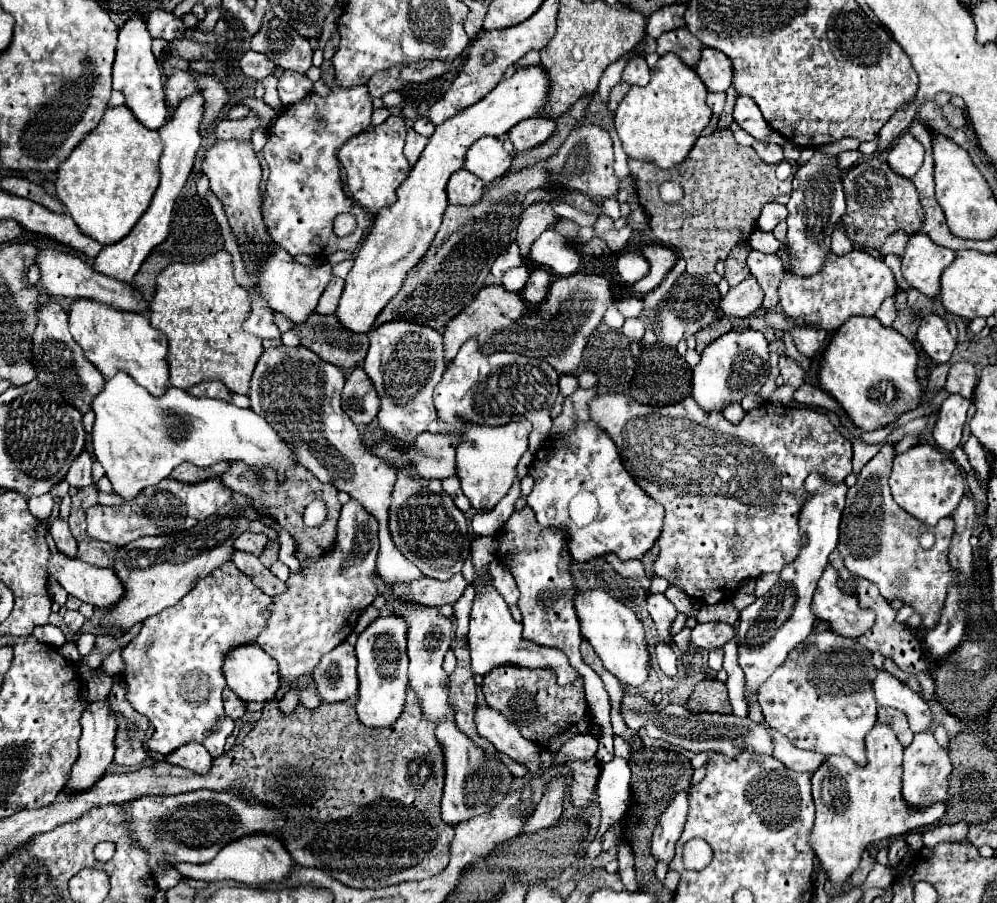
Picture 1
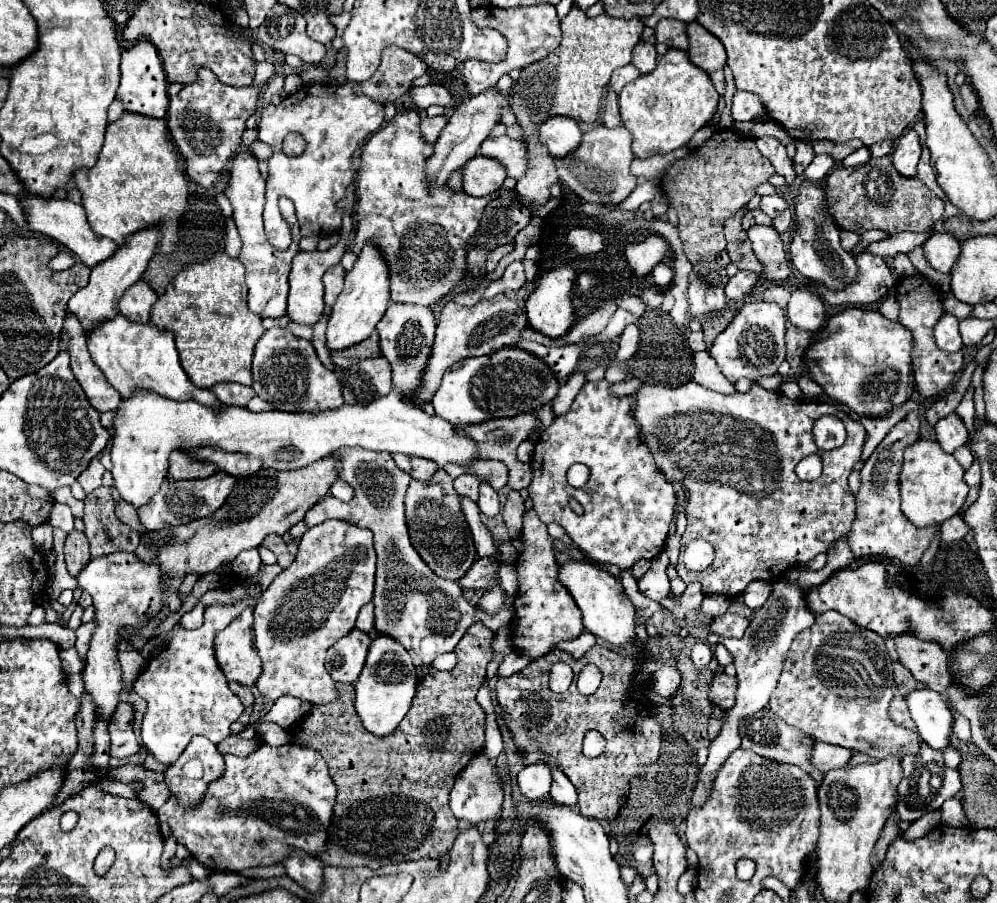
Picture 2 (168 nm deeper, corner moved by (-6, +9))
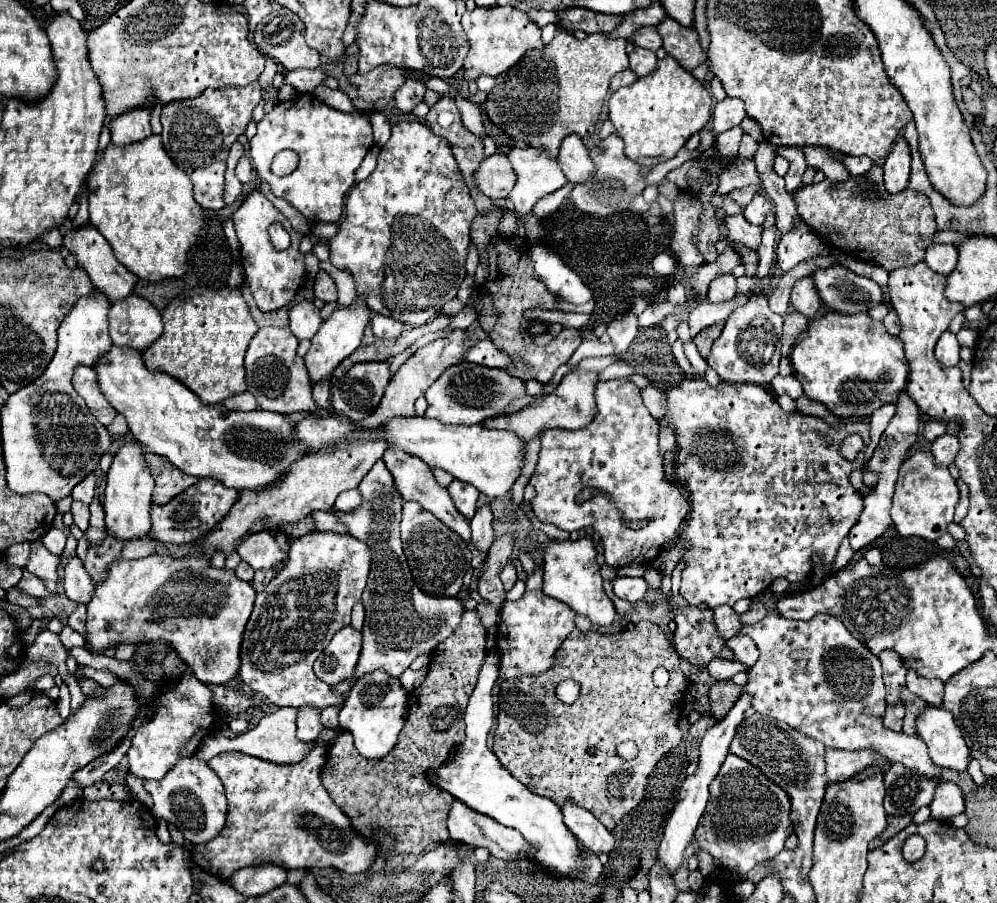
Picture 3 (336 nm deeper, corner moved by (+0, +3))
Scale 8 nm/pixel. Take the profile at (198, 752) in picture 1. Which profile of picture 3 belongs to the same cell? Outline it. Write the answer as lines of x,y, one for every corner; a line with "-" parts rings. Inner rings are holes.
185,757
163,779
145,781
143,787
151,793
155,801
153,805
155,817
173,823
183,833
185,849
191,849
191,845
211,841
223,829
227,817
225,791
217,773
205,761
195,757

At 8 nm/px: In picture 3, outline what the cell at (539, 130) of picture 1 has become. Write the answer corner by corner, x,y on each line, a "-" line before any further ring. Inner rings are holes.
567,135
563,139
561,151
559,151
559,163
565,177
571,183
589,181
595,175
595,163
591,161
587,147
577,135

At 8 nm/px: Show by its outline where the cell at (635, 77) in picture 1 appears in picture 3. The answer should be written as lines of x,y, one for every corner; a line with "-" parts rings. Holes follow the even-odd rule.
635,47
631,53
629,53
629,67
639,75
647,75
655,69
657,65
657,57
653,51
647,51
647,49
641,49
641,47

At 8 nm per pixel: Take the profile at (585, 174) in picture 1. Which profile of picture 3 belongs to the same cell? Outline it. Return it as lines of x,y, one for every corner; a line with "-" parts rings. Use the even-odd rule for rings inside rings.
609,135
607,139
603,139
603,149
595,147
591,149
591,159
597,167
597,175
583,183
583,185
575,185
573,193
571,193
571,199
573,203
583,211
583,213
591,213
591,215
611,215
615,211
625,211
633,199
637,195
643,193
645,189
645,171
641,165
637,165
635,161
631,161
625,153
623,153
623,139
619,135

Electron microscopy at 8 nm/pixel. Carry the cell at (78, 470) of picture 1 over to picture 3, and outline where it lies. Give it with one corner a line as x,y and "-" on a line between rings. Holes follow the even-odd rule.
89,473
71,493
71,497
75,501
83,501
87,505
95,499
95,495
97,495
97,477
95,477
95,473

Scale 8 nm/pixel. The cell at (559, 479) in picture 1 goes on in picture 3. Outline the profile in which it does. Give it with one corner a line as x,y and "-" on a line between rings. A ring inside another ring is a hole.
631,379
599,381
595,399
597,415
587,427
575,431
549,429
543,433
539,463
529,481
537,491
531,507
541,523
551,523
569,533
583,533
589,527
599,533
609,567
617,569
629,563
649,565
661,547
677,535
691,505
681,489
665,479
663,453
659,451
659,423
643,405
639,387

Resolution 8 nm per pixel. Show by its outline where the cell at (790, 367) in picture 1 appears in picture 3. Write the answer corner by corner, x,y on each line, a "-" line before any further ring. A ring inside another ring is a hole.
795,311
783,315
783,319
785,319
785,323
783,323
781,351
783,351
783,355
787,357
787,355
791,355
791,349
793,349
793,345
795,345
795,341
799,339
799,335
807,331
809,321
807,321
801,313
795,313

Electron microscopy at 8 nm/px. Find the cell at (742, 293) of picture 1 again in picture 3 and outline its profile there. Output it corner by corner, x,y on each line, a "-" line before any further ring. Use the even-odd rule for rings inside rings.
721,275
719,279
713,279
709,285
709,293
707,293
707,301
711,303
723,303
723,301
731,301
735,297
735,277
733,275

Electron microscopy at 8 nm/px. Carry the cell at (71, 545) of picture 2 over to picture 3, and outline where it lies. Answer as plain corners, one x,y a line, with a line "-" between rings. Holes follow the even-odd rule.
75,557
67,563
65,567
65,595
79,605
85,605
87,601
91,601
95,585
91,583
91,577
87,575
87,571
83,569
83,563

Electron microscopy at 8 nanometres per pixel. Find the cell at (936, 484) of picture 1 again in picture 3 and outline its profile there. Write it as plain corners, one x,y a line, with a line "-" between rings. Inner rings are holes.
915,451
911,453
901,469
895,485
891,519
899,535
921,537
925,541
937,541
947,533
947,525
953,521
953,511
959,501
959,489
947,467
939,467
931,453

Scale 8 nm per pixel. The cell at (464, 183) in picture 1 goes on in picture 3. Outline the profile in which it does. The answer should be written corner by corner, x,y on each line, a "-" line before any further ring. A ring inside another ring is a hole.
493,153
491,157
487,157
475,173
475,183
491,199
507,197
515,187
515,171
511,169
507,155

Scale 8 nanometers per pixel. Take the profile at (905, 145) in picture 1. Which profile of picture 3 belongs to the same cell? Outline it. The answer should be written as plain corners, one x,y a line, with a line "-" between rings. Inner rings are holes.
903,137
897,139
891,153
885,159
885,189
889,193
899,193
907,189
909,183
909,169
911,169
911,153
909,145

